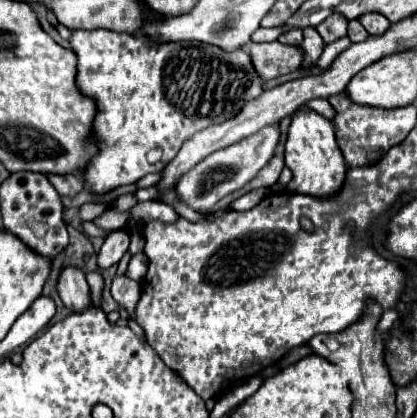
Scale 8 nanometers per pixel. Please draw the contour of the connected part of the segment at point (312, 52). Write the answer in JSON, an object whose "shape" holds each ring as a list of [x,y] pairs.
{"shape":[[[307,27],[307,29],[303,29],[303,43],[301,43],[301,47],[303,47],[303,51],[305,51],[305,61],[303,61],[303,65],[313,65],[317,59],[319,59],[319,55],[321,55],[321,51],[323,51],[323,39],[321,39],[321,35],[317,33],[317,29],[315,27]]]}

